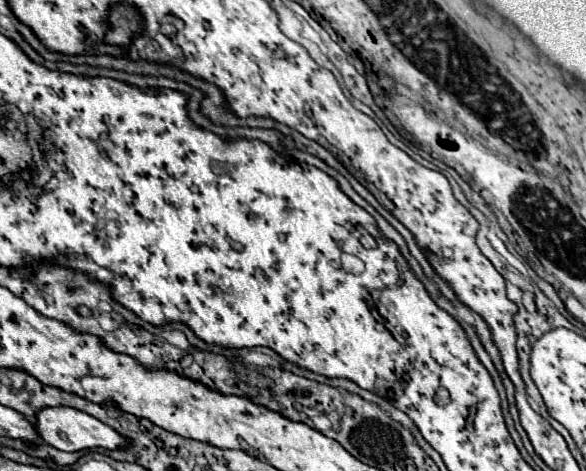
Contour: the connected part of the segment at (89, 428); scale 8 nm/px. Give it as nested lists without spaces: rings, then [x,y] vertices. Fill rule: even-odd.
[[[59,407],[59,409],[41,409],[35,417],[35,429],[43,433],[43,441],[55,449],[61,451],[83,451],[83,449],[127,449],[129,439],[117,433],[113,427],[101,423],[97,417],[91,417],[83,411],[71,409],[71,407]]]

